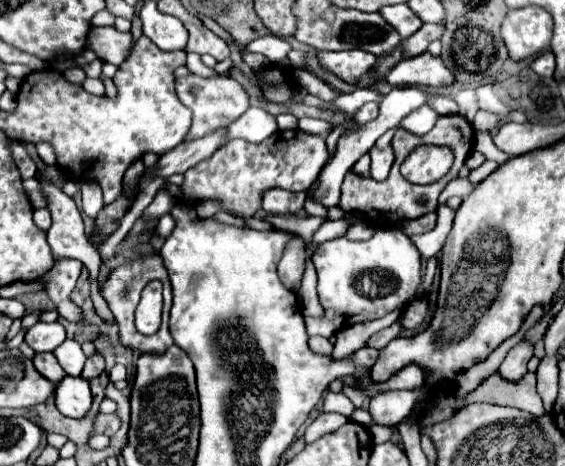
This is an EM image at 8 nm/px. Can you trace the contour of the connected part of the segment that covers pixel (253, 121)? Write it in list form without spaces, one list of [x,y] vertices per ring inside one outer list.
[[[250,106],[236,122],[228,126],[228,140],[242,138],[246,142],[262,142],[274,132],[278,132],[276,118],[262,108]]]

